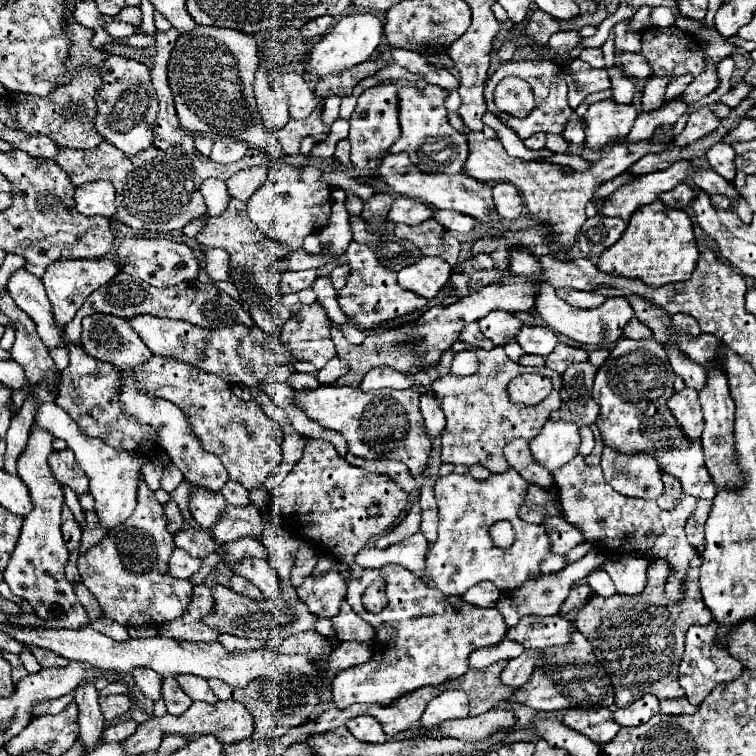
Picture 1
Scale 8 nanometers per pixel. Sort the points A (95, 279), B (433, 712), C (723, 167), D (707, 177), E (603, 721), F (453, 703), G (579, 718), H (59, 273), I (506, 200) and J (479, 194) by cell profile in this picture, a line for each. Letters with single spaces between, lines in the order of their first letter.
A H
B F
C
D
E G
I
J

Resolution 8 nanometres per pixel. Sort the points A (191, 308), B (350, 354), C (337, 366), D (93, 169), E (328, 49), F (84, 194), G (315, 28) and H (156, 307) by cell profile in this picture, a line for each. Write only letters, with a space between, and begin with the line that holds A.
A H
B
C
D
E
F
G

